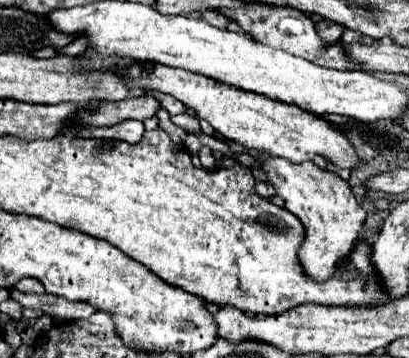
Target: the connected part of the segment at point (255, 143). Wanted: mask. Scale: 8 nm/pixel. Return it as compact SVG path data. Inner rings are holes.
M154 66L154 72L142 74L140 80L128 80L128 88L142 90L160 90L164 94L174 96L182 104L190 106L202 120L206 120L216 132L222 136L236 140L252 150L264 150L272 156L282 156L292 162L312 160L314 154L322 154L332 160L338 168L354 168L358 166L358 154L352 148L350 140L344 134L332 130L326 120L312 116L292 104L280 104L278 100L268 100L268 96L260 96L258 92L244 91L242 88L218 82L208 76L200 76L182 68Z

